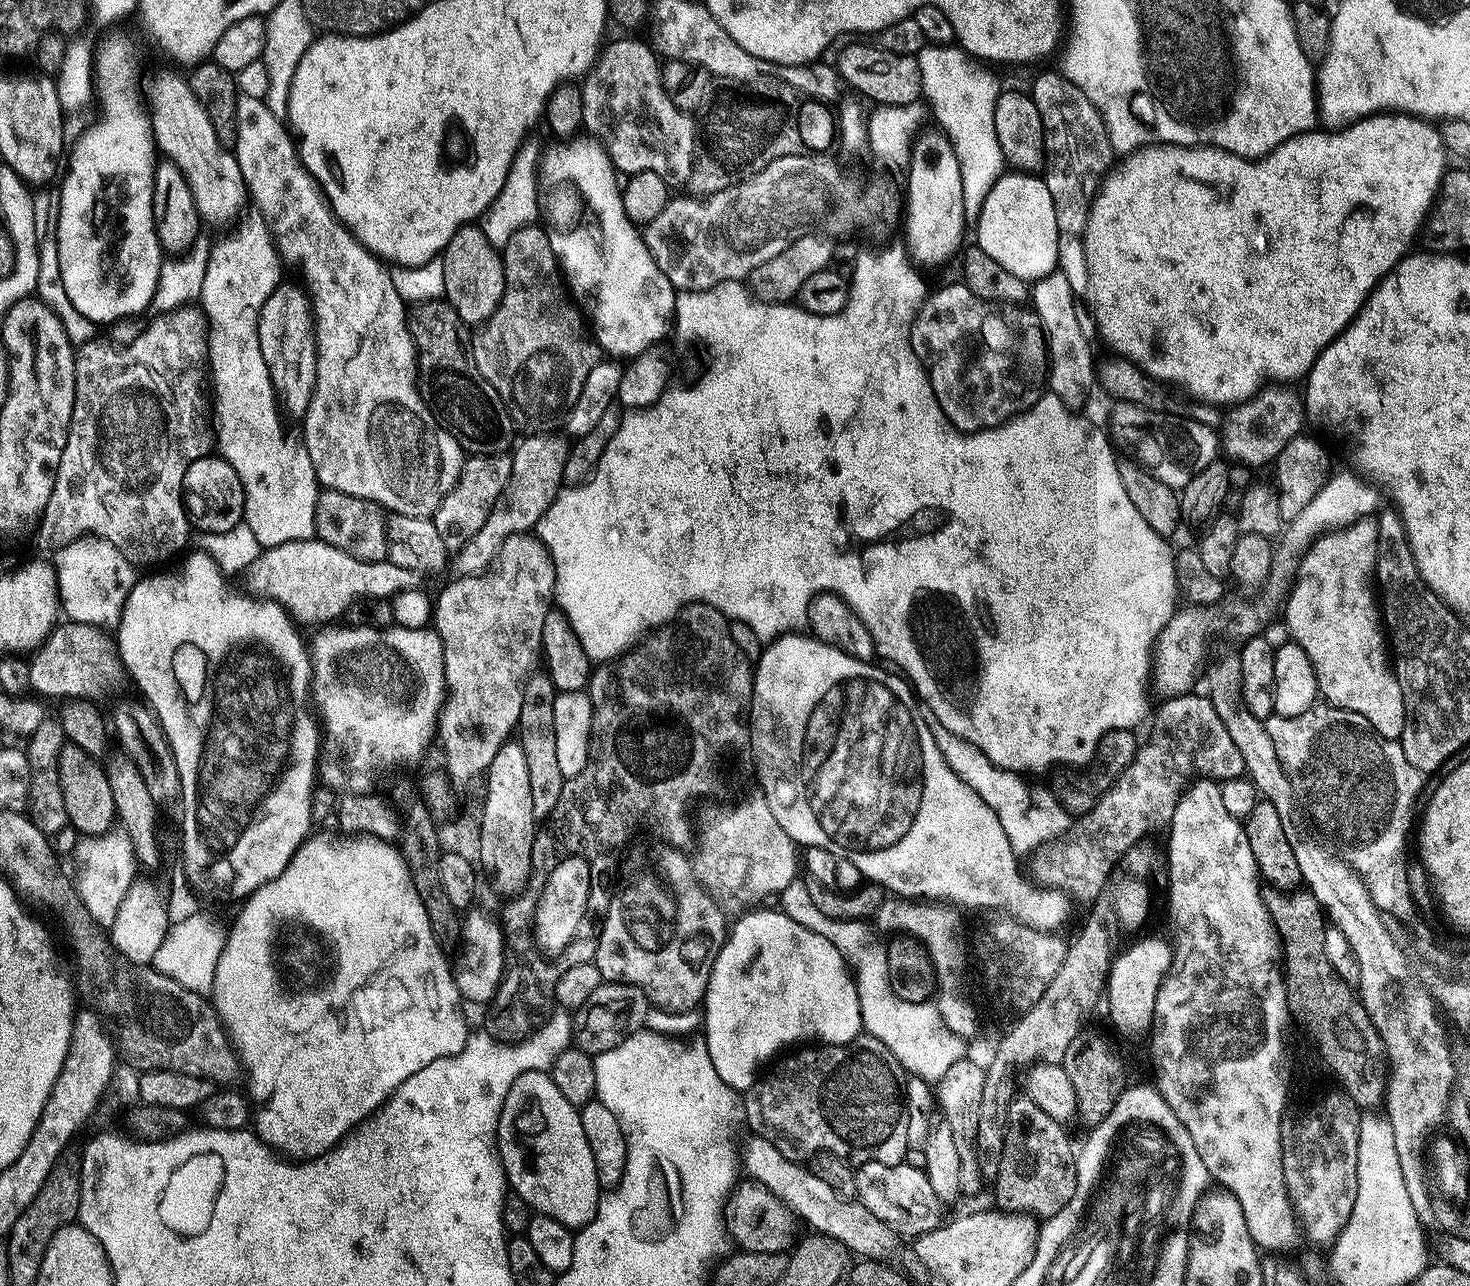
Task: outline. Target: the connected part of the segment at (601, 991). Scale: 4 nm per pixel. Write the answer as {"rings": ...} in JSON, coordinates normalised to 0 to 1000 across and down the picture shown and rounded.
{"rings":[[[410,764],[395,784],[391,785],[388,793],[388,806],[391,814],[397,818],[406,820],[420,814],[429,804],[439,799],[438,792],[441,788],[442,778],[441,772],[433,765]]]}

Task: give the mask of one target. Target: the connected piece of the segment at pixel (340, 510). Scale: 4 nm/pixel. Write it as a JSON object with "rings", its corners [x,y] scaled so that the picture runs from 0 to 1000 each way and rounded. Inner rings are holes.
{"rings":[[[227,379],[218,382],[215,391],[215,417],[244,435],[254,437],[264,435],[263,398],[254,389],[233,384]]]}

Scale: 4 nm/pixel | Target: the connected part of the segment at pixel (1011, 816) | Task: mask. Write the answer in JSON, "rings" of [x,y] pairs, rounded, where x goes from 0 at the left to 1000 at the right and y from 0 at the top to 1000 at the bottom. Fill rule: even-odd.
{"rings":[[[635,559],[633,565],[635,571],[635,577],[638,583],[641,583],[641,589],[644,589],[646,599],[649,599],[649,602],[652,602],[652,605],[654,605],[654,608],[657,608],[657,611],[660,611],[660,614],[663,614],[665,621],[668,621],[668,624],[671,624],[671,627],[673,627],[673,630],[679,633],[684,645],[684,652],[687,652],[687,658],[690,663],[694,664],[694,647],[702,647],[699,653],[707,653],[710,657],[724,649],[724,647],[721,644],[721,638],[727,635],[721,635],[724,628],[721,626],[718,615],[714,619],[697,619],[697,613],[700,607],[695,601],[676,596],[676,593],[673,593],[673,589],[671,589],[671,586],[668,586],[665,580],[657,577],[657,574],[652,574],[652,571],[644,568],[641,561]],[[699,622],[702,622],[705,628],[699,628]],[[716,631],[718,631],[718,635],[716,635]],[[697,635],[702,635],[702,641],[694,641]]]}

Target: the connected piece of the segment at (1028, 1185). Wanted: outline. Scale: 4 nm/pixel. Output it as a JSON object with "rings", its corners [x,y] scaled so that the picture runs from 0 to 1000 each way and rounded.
{"rings":[[[699,854],[689,855],[686,860],[686,874],[684,876],[684,890],[686,896],[682,894],[681,902],[683,904],[683,911],[679,910],[676,920],[678,925],[677,939],[682,942],[699,942],[704,947],[712,947],[720,943],[721,936],[731,929],[731,902],[731,890],[727,887],[724,881],[724,875],[722,872],[714,869],[710,863],[707,863],[702,855]]]}

